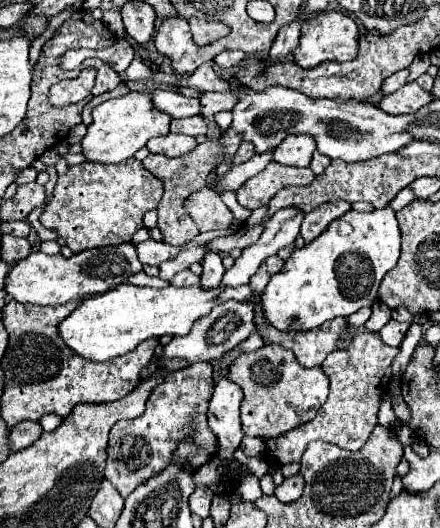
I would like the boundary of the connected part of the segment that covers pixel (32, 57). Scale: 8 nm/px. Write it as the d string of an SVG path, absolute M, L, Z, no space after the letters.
M44 32L40 38L36 38L36 42L32 44L32 48L29 50L29 60L32 66L38 62L38 56L40 56L40 48L42 48L42 44L44 44L48 38L52 38L52 36L54 36L54 32Z

